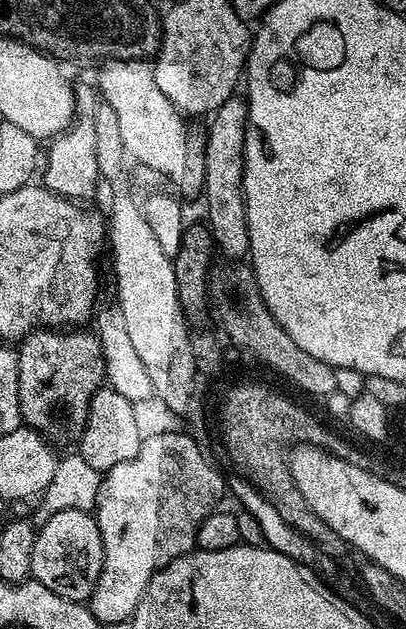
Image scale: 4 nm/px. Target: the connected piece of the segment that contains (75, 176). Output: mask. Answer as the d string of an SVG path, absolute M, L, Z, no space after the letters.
M78 86L76 90L77 117L70 126L57 134L55 138L49 139L50 151L44 154L44 169L41 171L41 181L52 192L56 192L65 198L75 200L93 199L96 187L100 179L98 164L96 162L96 124L94 123L94 107L96 105L96 94L93 89L86 86Z

